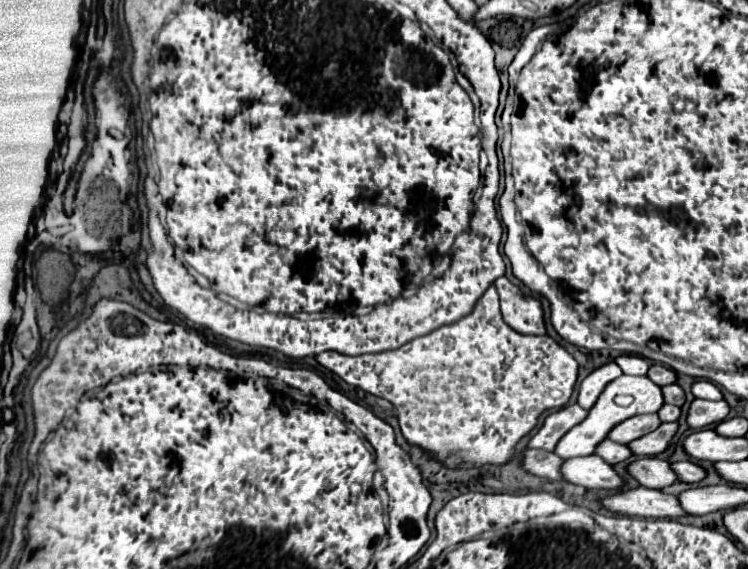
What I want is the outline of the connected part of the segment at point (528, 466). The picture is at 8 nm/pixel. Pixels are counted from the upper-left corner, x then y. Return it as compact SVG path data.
M526 449L522 453L524 471L536 477L544 477L550 481L562 481L562 475L558 473L558 465L562 465L562 459L556 453L542 451L542 449Z

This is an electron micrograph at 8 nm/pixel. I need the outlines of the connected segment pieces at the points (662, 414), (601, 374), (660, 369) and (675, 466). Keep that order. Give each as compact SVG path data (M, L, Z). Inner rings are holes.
M662 405L662 409L658 409L658 417L660 421L676 421L680 417L680 409L676 405Z
M606 363L598 369L594 369L582 383L580 383L580 393L578 393L578 405L582 405L582 409L590 409L594 405L594 401L598 399L598 395L602 393L602 389L614 381L616 377L620 377L622 371L618 369L616 363Z
M650 365L648 377L650 377L656 385L660 385L660 387L670 385L670 383L676 383L676 373L674 373L672 369L664 367L664 365Z
M690 461L670 463L670 467L676 473L678 481L684 481L684 483L698 483L706 477L706 471L702 467L698 467L696 463L690 463Z

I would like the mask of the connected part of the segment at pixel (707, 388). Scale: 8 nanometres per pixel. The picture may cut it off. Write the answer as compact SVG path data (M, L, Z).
M694 381L692 383L692 395L700 397L700 399L704 399L704 397L722 397L720 389L716 385L712 385L710 381Z

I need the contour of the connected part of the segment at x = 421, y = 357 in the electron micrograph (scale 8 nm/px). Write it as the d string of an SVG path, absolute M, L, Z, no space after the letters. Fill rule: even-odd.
M494 285L486 289L482 301L478 301L474 313L470 313L466 321L458 321L458 325L446 325L446 329L436 329L434 333L414 339L396 351L366 357L342 357L340 353L330 351L320 353L316 359L326 369L340 375L346 383L388 399L398 411L398 421L404 437L410 439L412 445L420 445L428 455L450 467L482 467L508 463L514 457L514 445L518 443L518 439L532 431L532 415L536 417L544 409L564 407L572 395L578 377L576 359L552 337L520 335L502 321L498 293ZM394 385L410 385L410 389L394 391Z

